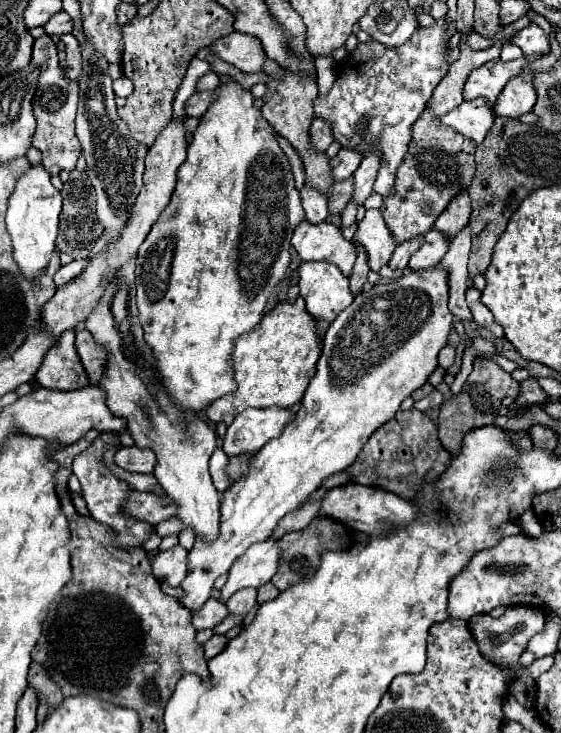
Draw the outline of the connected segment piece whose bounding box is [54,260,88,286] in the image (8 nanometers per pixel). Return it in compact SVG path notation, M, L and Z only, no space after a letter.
M72 260L70 264L66 266L60 266L60 270L54 274L54 282L56 286L62 286L66 282L70 282L72 278L76 278L76 274L80 274L80 270L84 270L84 264L88 260Z

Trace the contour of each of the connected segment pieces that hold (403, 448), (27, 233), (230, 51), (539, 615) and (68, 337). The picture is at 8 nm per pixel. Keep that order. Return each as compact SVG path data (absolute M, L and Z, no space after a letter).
M412 408L408 412L398 410L390 422L380 426L346 472L358 484L384 488L412 500L426 482L436 482L436 478L450 466L450 460L452 454L440 444L434 422L420 410Z
M32 166L24 176L20 176L16 190L8 200L6 224L14 242L14 262L18 264L26 280L36 280L46 270L52 258L52 252L56 248L54 242L58 232L60 210L62 210L62 196L50 184L50 174L44 170L44 166Z
M232 32L232 34L216 40L210 48L218 58L236 66L242 72L248 72L248 74L264 72L262 66L268 56L266 56L260 40L250 34Z
M526 604L508 606L506 612L500 618L492 618L489 614L478 614L468 622L470 632L480 648L480 654L488 658L492 664L496 664L502 670L520 670L524 672L526 668L520 666L520 656L528 646L528 640L538 634L544 628L544 612L540 608L535 608Z
M68 330L48 350L42 366L34 374L38 386L50 390L76 390L90 384L86 370L82 368L80 356L76 352L74 338L76 338L76 330Z

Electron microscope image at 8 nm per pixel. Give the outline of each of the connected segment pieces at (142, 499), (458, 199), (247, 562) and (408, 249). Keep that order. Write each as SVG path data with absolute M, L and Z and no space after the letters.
M136 490L130 492L124 508L126 508L126 514L138 520L150 522L152 526L168 518L174 518L178 510L178 506L168 496L156 496L152 492L136 492Z
M462 190L460 194L456 194L450 204L446 206L446 210L436 218L434 222L434 228L436 230L444 230L444 234L448 234L450 238L454 234L458 234L466 224L468 224L468 218L470 218L470 196L468 196L468 190Z
M268 538L264 542L256 542L250 546L230 568L228 582L222 588L220 602L226 602L236 590L240 588L260 588L262 584L270 582L276 574L280 562L280 546L276 538Z
M422 234L422 236L416 236L416 238L410 238L410 240L406 240L406 242L402 242L402 244L396 248L396 252L394 252L392 260L390 260L390 266L392 266L392 268L406 268L410 256L412 256L422 244L424 244L424 234Z

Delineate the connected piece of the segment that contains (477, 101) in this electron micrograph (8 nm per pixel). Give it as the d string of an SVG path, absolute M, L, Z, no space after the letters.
M474 98L474 100L462 102L458 108L444 114L440 122L444 126L454 128L458 134L474 140L476 144L480 144L488 134L488 130L492 128L494 114L492 114L492 108L484 102L484 98Z

